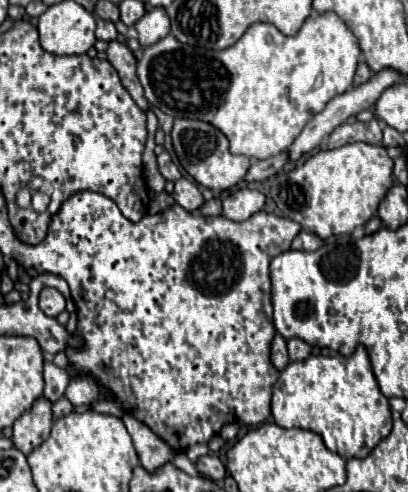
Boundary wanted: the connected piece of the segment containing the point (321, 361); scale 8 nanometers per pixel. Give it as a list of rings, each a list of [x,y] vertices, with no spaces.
[[[357,346],[353,356],[309,356],[301,362],[289,362],[273,384],[271,410],[275,424],[281,428],[305,428],[317,432],[325,446],[343,458],[365,458],[381,438],[391,432],[391,410],[375,380],[365,346]]]

